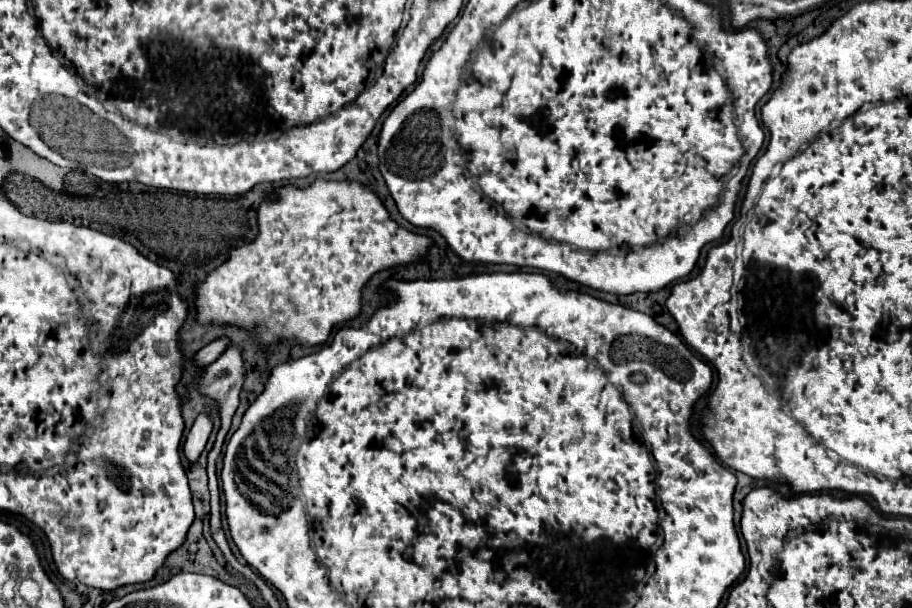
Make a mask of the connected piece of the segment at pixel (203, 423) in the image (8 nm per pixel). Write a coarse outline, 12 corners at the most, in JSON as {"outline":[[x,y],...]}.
{"outline":[[197,416],[183,452],[197,464],[211,432],[211,420]]}

